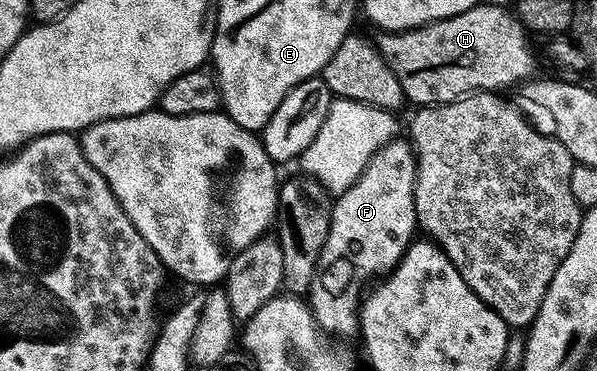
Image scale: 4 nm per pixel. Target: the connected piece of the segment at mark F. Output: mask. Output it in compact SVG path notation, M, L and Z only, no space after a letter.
M395 140L384 144L384 148L376 151L359 178L345 192L333 199L330 207L328 240L320 252L316 276L312 280L308 295L308 305L314 317L314 323L318 325L318 329L323 334L327 336L335 334L338 338L350 338L353 334L355 337L359 333L364 291L379 276L389 275L393 271L405 254L407 246L415 237L418 226L418 217L414 207L415 176L416 163L414 163L413 146L410 145L409 141Z

